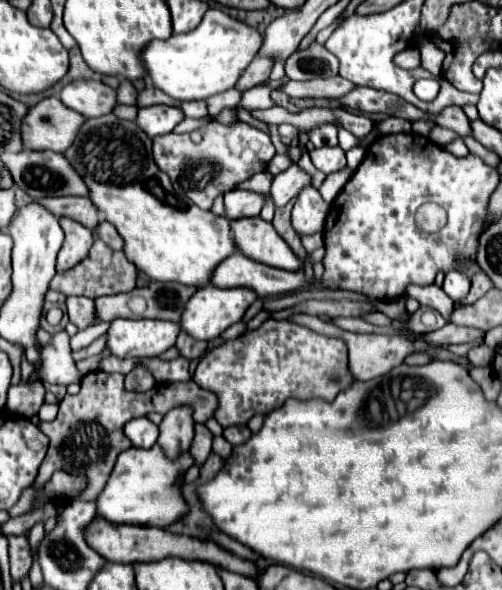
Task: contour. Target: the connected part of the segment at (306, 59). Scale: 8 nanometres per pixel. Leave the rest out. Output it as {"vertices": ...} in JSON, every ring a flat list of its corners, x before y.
{"vertices":[[313,42,307,50,297,50,285,60,285,72,291,80,331,78,339,74,339,60,331,56,325,46]]}

